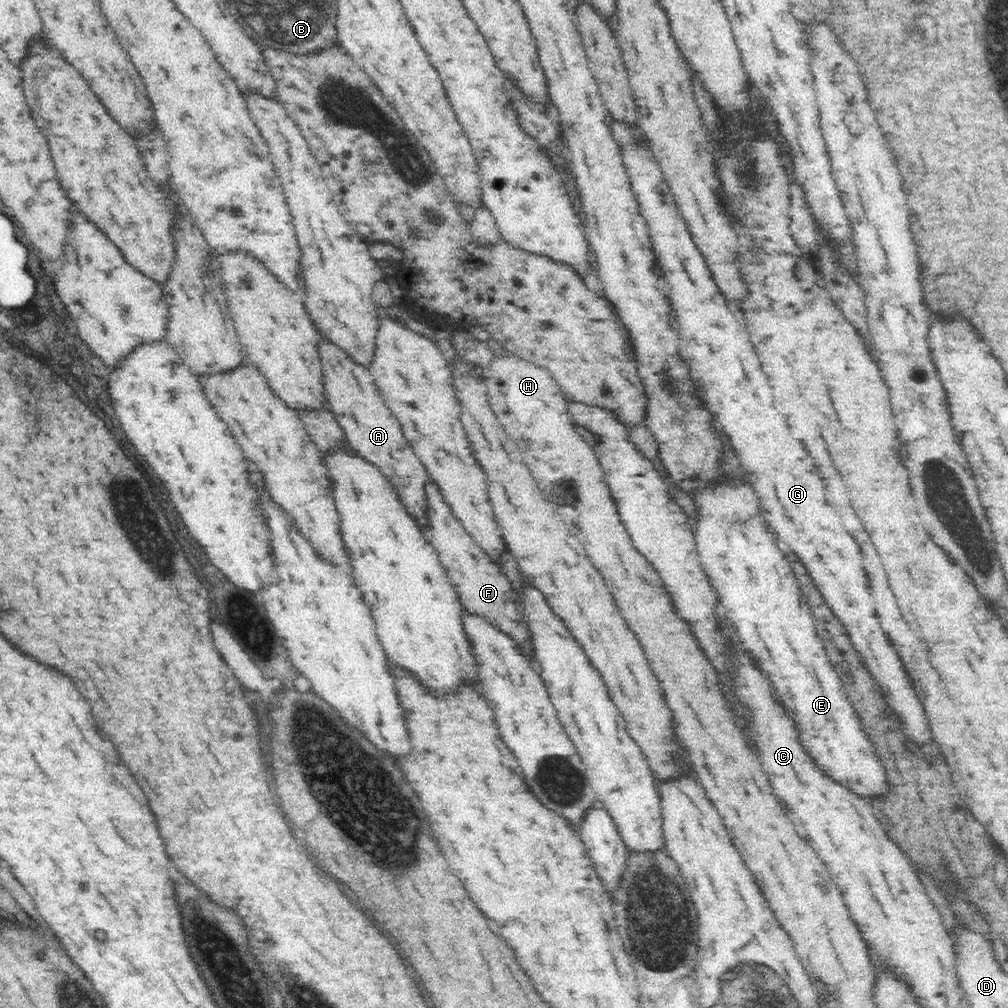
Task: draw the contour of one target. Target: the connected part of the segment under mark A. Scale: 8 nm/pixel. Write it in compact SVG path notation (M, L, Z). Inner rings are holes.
M318 330L318 350L322 360L322 382L324 382L324 396L330 402L332 412L348 412L348 414L336 414L336 420L340 422L342 430L346 432L346 438L350 440L352 448L366 460L375 464L384 474L388 470L388 478L396 484L396 490L400 492L399 498L404 500L404 506L412 516L419 520L418 516L424 514L424 480L428 480L428 474L420 460L410 452L410 444L404 438L402 426L392 414L392 410L382 400L376 386L372 386L370 372L354 362L344 350L340 350L334 342L330 342L322 330Z

